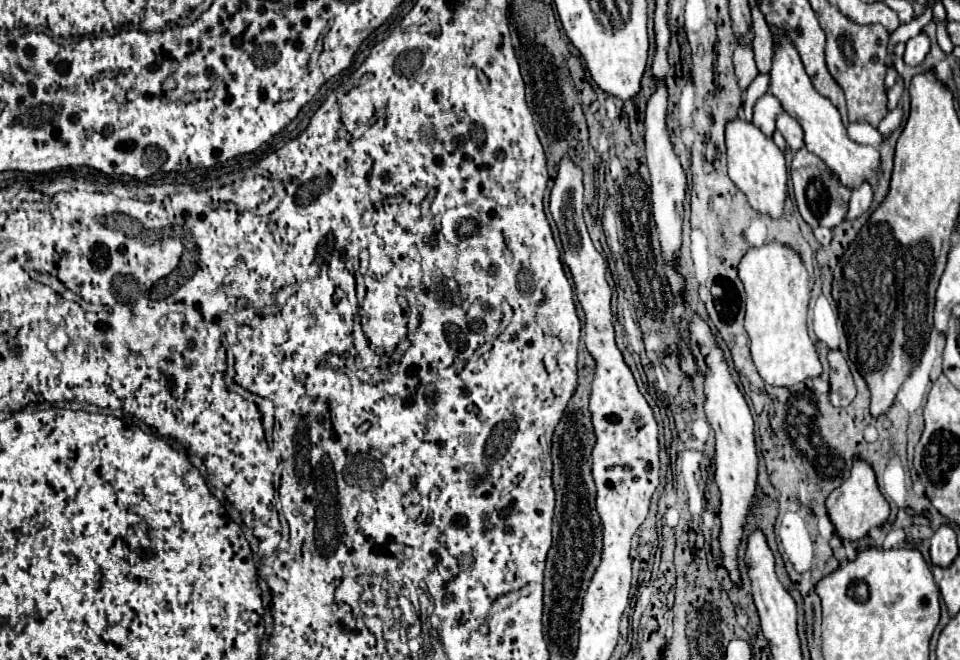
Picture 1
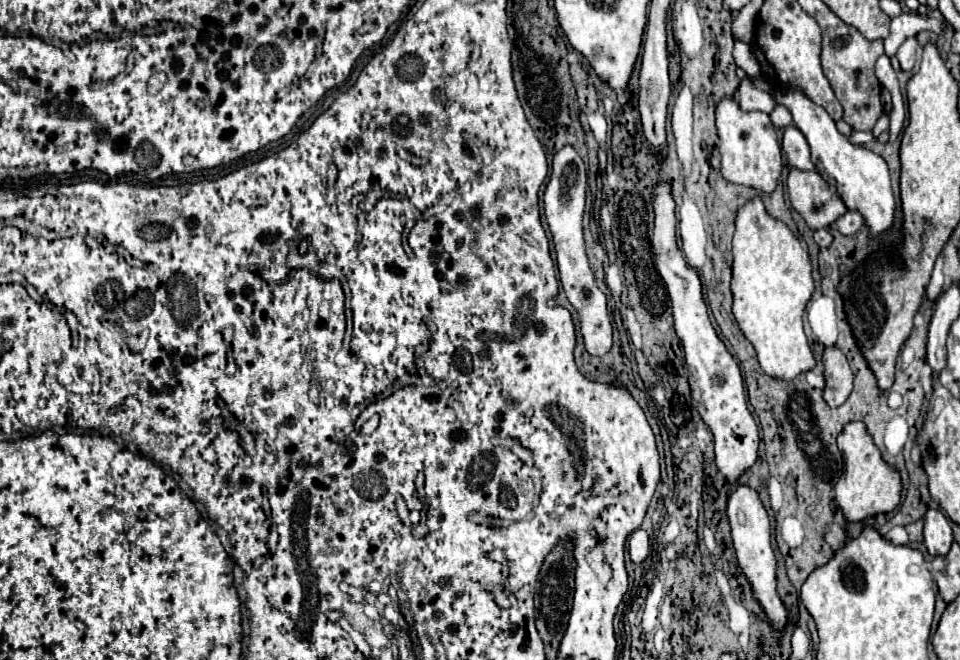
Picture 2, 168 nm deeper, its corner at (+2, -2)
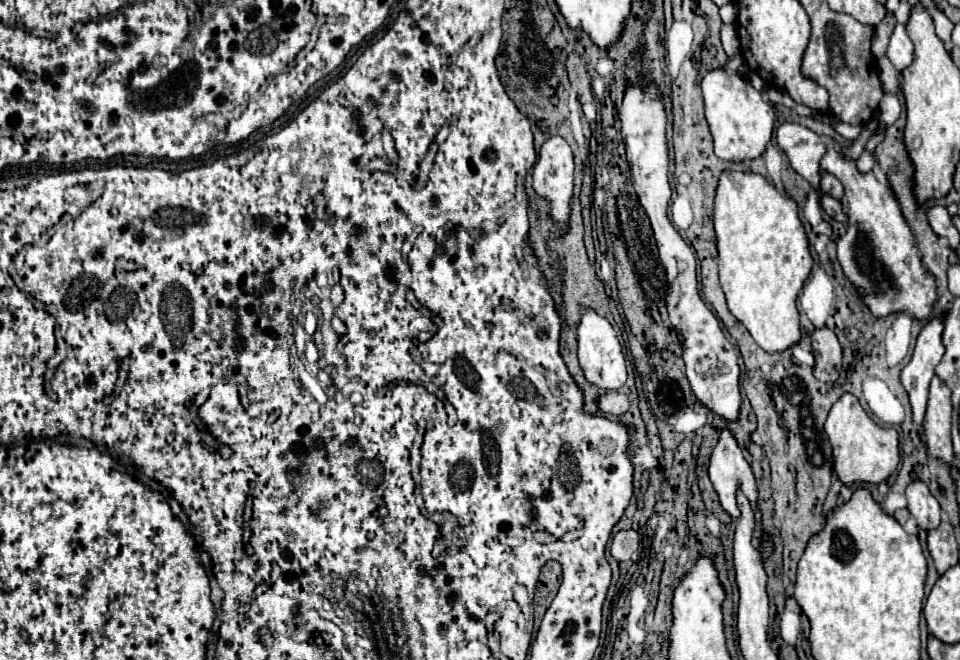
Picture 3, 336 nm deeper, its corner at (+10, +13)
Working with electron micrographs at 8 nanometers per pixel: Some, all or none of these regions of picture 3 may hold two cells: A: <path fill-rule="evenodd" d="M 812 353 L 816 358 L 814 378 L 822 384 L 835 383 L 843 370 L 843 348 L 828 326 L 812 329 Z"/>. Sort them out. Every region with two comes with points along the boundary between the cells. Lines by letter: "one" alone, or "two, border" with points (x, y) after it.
A: one

